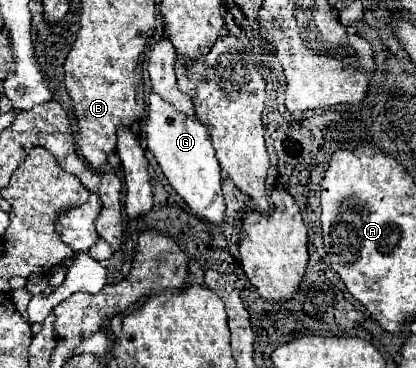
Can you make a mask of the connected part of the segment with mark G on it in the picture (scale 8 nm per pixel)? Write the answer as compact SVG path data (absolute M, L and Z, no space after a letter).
M150 93L146 111L146 141L170 187L188 203L188 207L198 217L214 225L224 225L226 205L220 189L220 163L216 159L210 133L200 123L200 119L196 115L190 117L176 111L176 107L168 105L160 95Z

